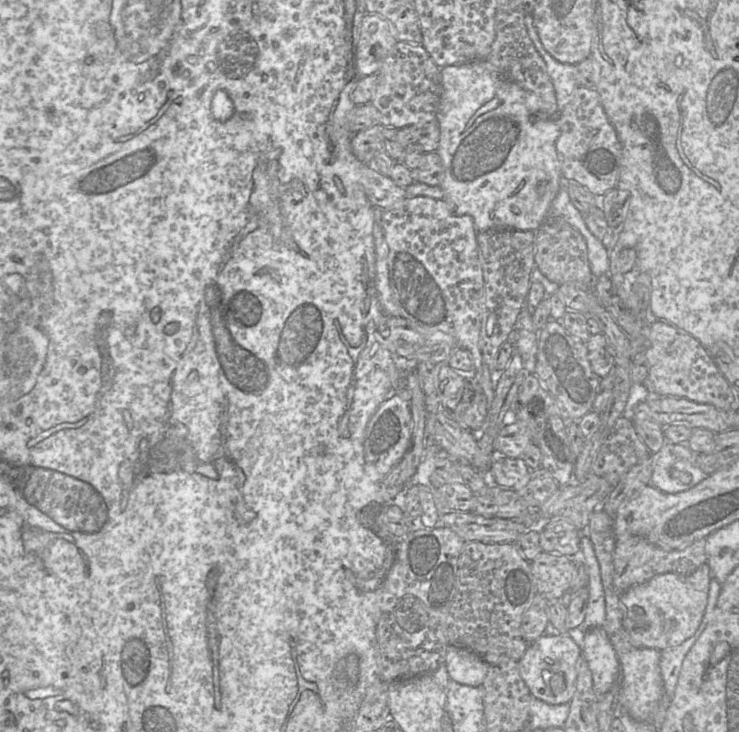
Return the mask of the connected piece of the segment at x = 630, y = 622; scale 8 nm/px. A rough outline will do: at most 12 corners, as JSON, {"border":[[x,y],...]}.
{"border":[[707,562],[620,595],[631,644],[664,650],[699,628]]}

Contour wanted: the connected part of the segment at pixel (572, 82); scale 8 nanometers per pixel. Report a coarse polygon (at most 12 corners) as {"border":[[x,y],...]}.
{"border":[[532,13],[524,21],[531,41],[546,64],[561,113],[578,87],[576,67],[545,50]]}

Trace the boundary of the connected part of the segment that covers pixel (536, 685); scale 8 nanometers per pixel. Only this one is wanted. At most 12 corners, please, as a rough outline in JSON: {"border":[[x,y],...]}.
{"border":[[541,635],[518,661],[531,695],[567,704],[580,646]]}

